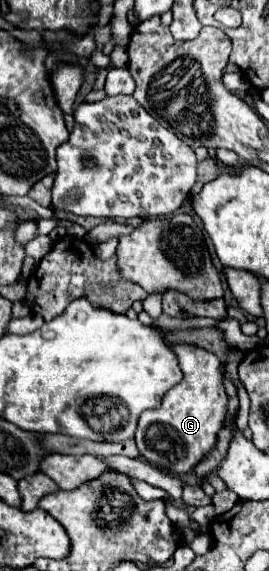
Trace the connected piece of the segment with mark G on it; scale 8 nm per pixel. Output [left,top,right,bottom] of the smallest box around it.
[136,343,228,475]

